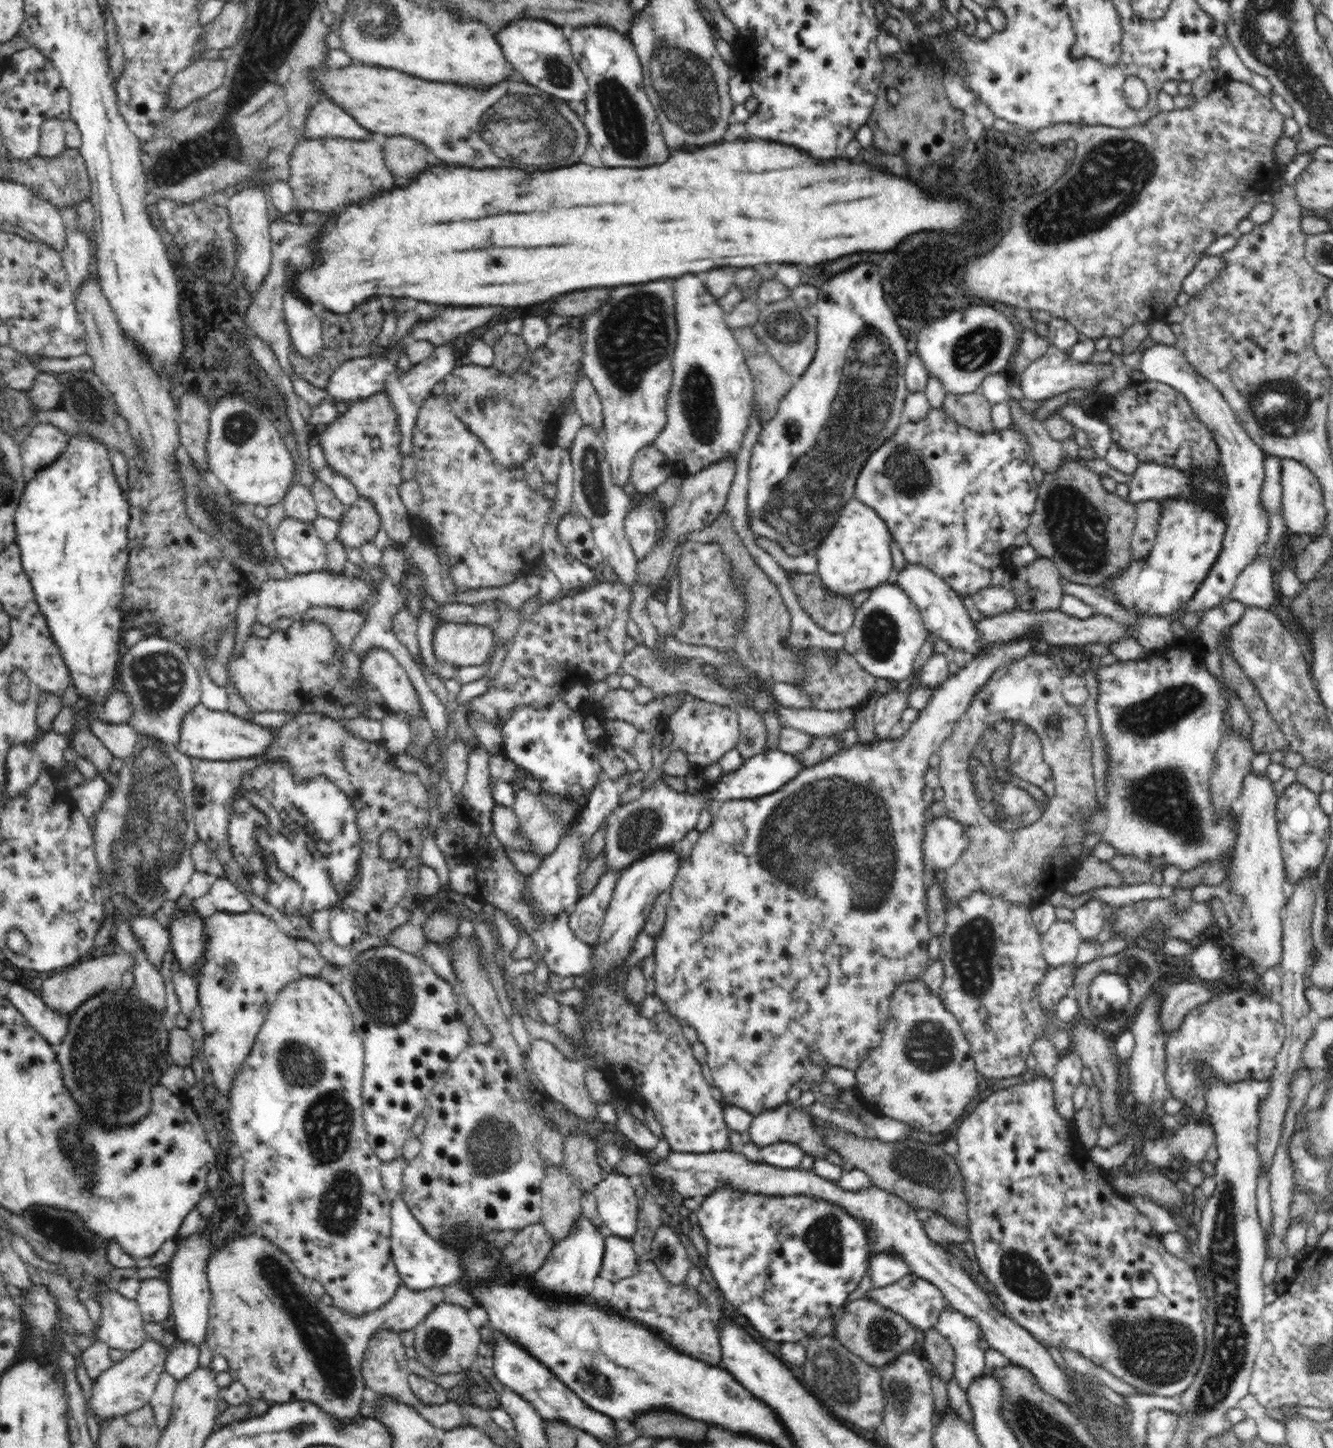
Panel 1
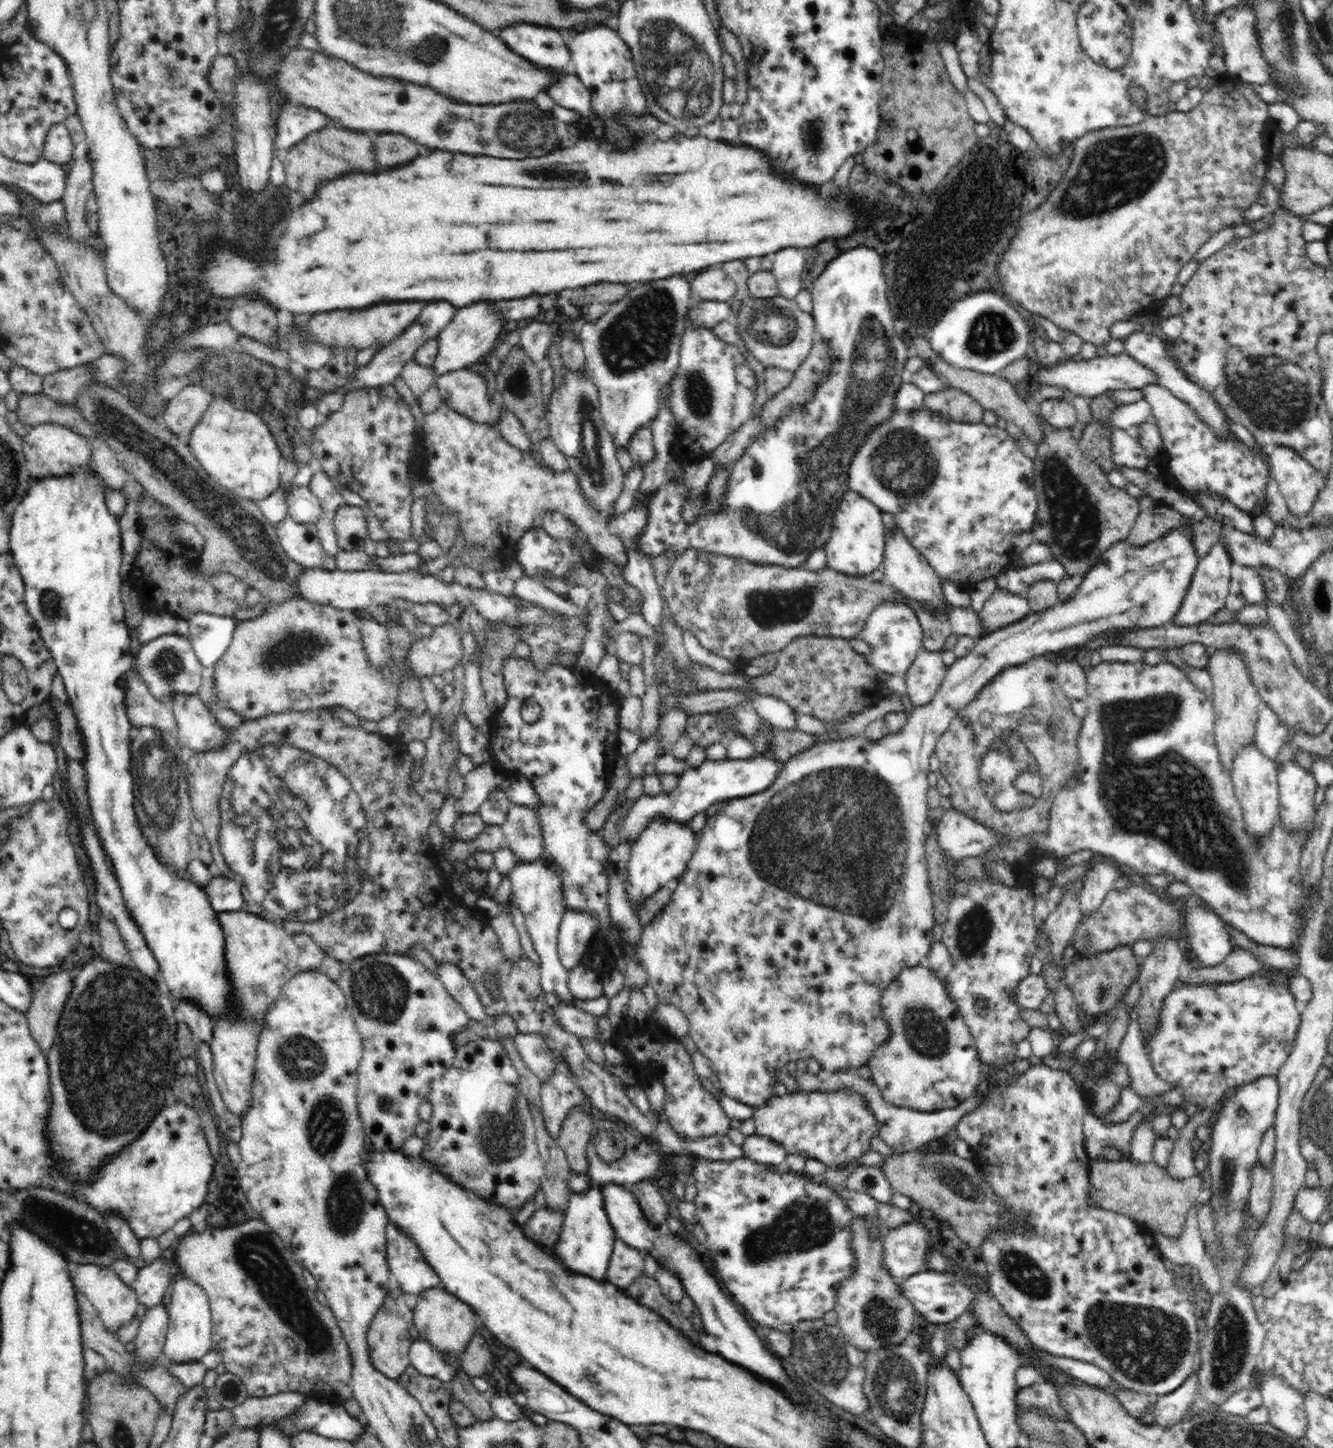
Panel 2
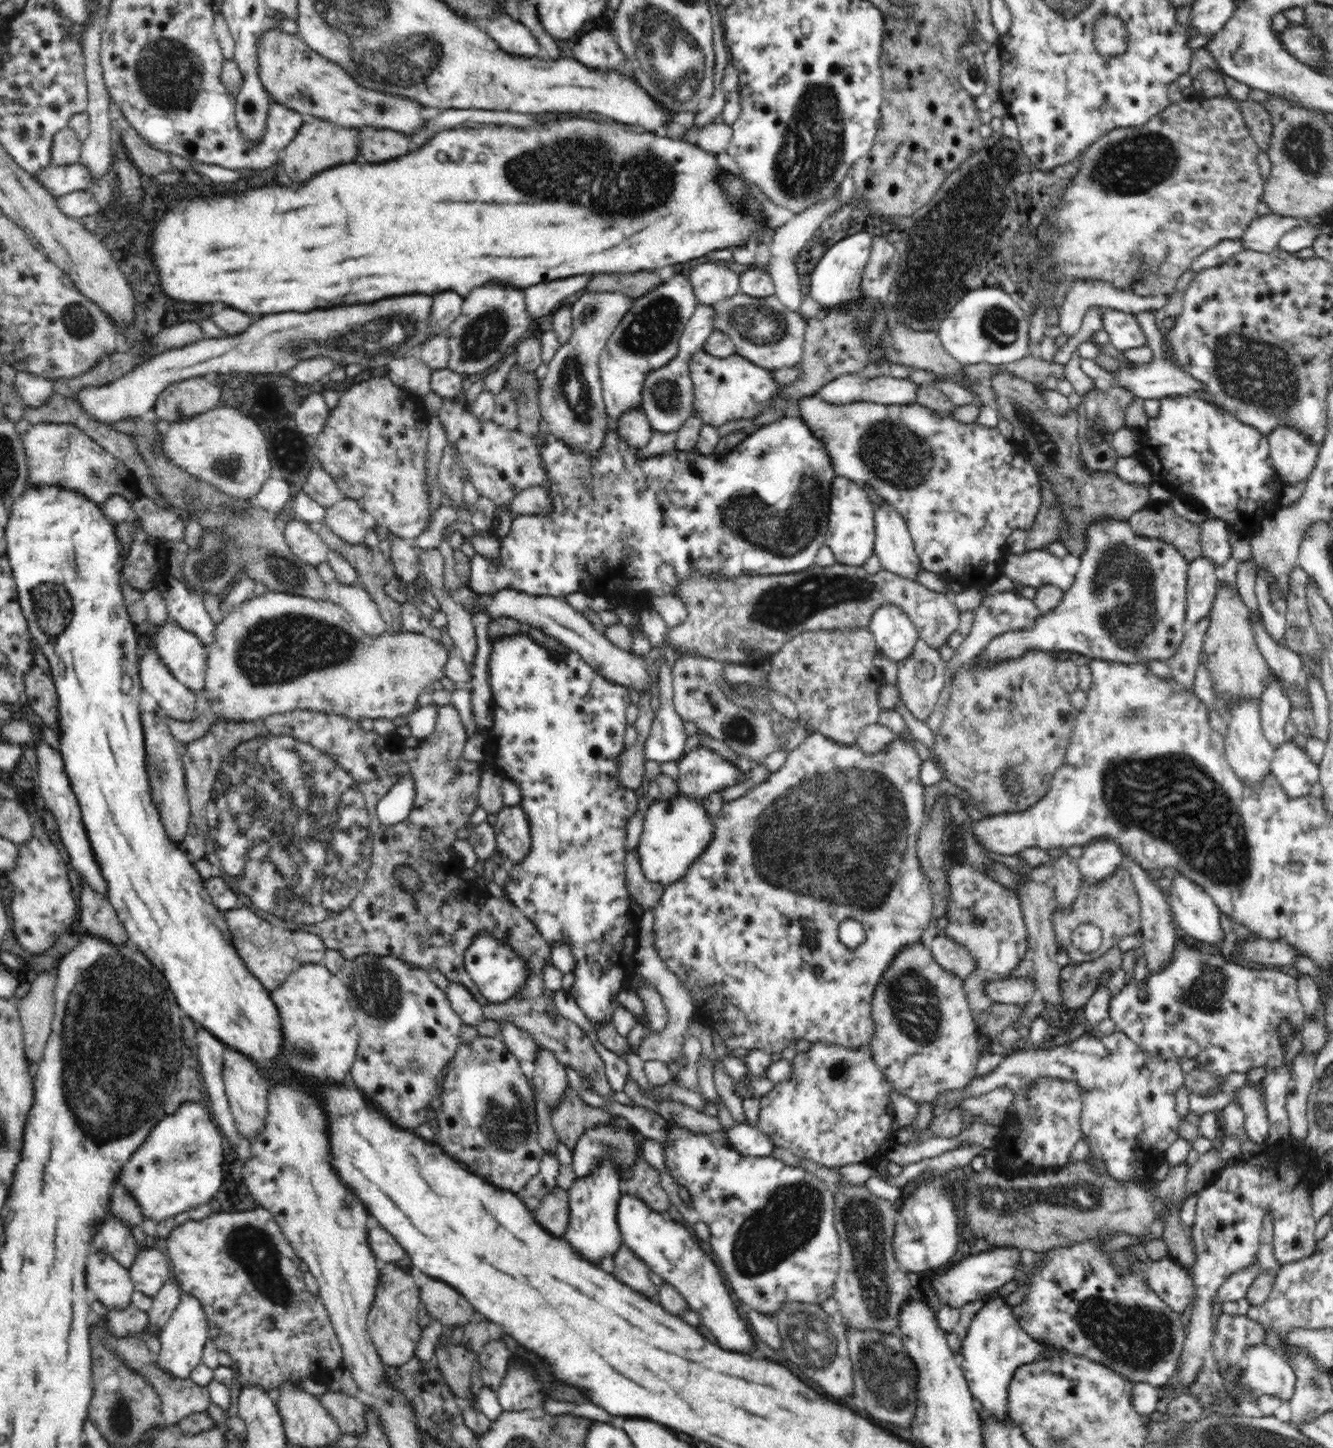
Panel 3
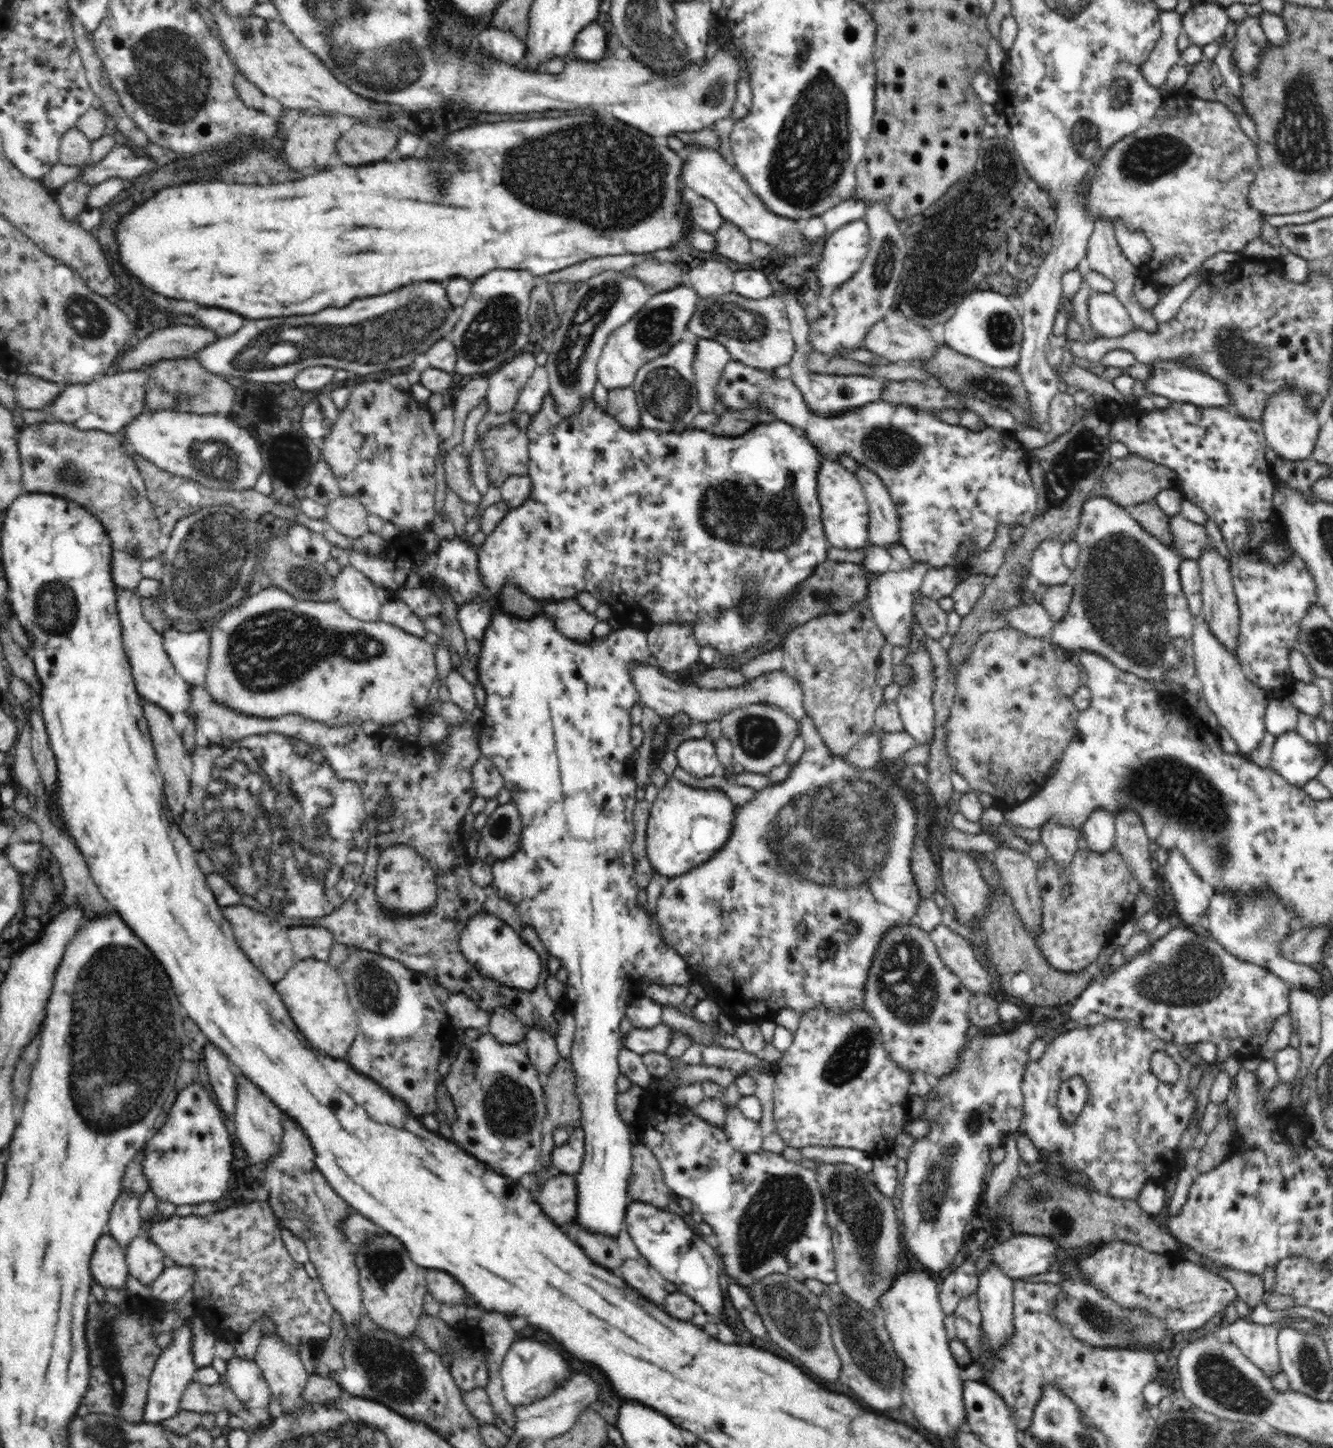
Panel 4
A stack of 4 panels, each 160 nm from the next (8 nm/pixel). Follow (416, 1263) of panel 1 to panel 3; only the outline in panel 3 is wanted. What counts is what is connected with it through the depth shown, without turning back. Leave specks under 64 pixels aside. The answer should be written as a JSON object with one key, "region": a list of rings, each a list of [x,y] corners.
{"region":[[[374,1217],[368,1218],[368,1232],[366,1232],[366,1242],[370,1249],[374,1251],[378,1264],[395,1264],[399,1268],[413,1269],[406,1251],[398,1244],[398,1241],[390,1232],[380,1226]]]}

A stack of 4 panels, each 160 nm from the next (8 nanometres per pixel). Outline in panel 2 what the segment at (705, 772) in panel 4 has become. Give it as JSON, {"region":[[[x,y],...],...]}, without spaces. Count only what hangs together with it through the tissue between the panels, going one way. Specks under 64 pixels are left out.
{"region":[[[754,754],[747,759],[729,759],[710,761],[705,759],[697,768],[689,765],[679,775],[678,786],[669,793],[662,791],[656,796],[641,795],[632,803],[625,817],[622,817],[617,824],[618,832],[623,842],[637,842],[640,832],[652,822],[652,818],[669,818],[674,822],[690,822],[692,816],[705,812],[715,802],[727,802],[730,799],[737,799],[758,794],[766,790],[782,770],[782,761],[772,759],[768,755]]]}

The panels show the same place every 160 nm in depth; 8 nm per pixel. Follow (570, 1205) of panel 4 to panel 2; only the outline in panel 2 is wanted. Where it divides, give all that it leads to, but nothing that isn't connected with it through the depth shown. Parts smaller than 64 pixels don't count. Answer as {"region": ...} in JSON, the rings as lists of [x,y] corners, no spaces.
{"region":[[[544,1206],[522,1225],[523,1233],[534,1244],[552,1248],[559,1239],[564,1217],[560,1210],[551,1210]]]}

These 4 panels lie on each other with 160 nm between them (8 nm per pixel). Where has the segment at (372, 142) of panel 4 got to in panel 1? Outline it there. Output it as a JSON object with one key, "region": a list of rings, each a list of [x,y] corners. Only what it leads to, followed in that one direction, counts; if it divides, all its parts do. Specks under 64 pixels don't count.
{"region":[[[388,136],[381,140],[386,140],[386,166],[392,174],[414,180],[428,166],[432,166],[432,162],[428,160],[430,150],[423,142],[416,142],[409,136]]]}

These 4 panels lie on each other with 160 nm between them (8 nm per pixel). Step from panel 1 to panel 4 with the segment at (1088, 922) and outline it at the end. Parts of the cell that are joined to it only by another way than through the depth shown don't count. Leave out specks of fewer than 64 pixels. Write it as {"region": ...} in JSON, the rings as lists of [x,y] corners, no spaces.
{"region":[[[1096,808],[1082,826],[1087,852],[1104,854],[1115,848],[1115,818],[1107,810]]]}

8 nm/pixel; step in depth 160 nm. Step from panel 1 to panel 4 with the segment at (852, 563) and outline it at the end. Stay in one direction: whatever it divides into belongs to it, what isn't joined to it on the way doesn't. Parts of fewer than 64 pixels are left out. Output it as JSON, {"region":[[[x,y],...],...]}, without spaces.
{"region":[[[823,458],[818,476],[818,500],[821,506],[827,543],[842,550],[858,550],[869,543],[869,506],[864,489],[854,474],[839,462]]]}

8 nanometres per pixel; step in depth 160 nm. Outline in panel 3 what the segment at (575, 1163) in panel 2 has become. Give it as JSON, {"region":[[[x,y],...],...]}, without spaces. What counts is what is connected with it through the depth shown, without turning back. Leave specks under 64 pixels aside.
{"region":[[[568,1084],[562,1100],[550,1108],[550,1120],[559,1142],[563,1142],[563,1145],[572,1152],[578,1138],[597,1124],[608,1124],[609,1115],[607,1111],[588,1105],[574,1087]]]}

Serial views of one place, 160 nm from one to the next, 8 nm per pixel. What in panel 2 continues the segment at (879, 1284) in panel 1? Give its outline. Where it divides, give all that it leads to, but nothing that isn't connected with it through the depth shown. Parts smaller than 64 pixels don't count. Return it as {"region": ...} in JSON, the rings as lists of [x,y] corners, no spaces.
{"region":[[[919,1219],[916,1221],[886,1230],[883,1238],[883,1266],[898,1280],[925,1270],[930,1232]]]}

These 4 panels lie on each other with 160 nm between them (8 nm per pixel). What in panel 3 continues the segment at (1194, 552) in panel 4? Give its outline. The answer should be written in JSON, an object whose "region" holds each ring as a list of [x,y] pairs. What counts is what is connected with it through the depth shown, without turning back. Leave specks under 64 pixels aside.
{"region":[[[1205,520],[1201,523],[1202,555],[1214,565],[1223,565],[1232,556],[1230,536],[1234,534],[1228,524],[1220,520]]]}

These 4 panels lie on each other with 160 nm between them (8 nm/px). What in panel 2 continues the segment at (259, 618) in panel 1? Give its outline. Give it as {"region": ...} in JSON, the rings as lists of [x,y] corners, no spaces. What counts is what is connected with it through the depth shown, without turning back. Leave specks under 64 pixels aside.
{"region":[[[337,568],[333,571],[322,569],[308,571],[297,578],[295,584],[297,594],[294,597],[303,598],[310,602],[332,606],[338,610],[356,611],[370,609],[377,606],[387,606],[394,598],[403,598],[412,603],[434,602],[447,607],[472,605],[489,622],[504,621],[506,623],[519,622],[521,625],[553,625],[555,614],[553,610],[523,600],[523,608],[511,596],[502,596],[488,591],[486,588],[478,589],[464,586],[456,582],[442,583],[434,575],[422,575],[416,570],[410,569],[401,573],[386,573],[381,570],[357,570],[343,571]]]}

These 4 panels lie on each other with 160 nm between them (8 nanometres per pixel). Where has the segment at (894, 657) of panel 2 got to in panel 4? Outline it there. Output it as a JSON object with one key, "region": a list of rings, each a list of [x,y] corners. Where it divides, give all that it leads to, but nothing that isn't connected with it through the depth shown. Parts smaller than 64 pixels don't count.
{"region":[[[915,562],[912,568],[893,568],[886,572],[868,573],[868,598],[866,602],[871,609],[874,620],[881,630],[883,637],[896,650],[899,647],[906,647],[910,644],[913,616],[913,594],[919,591],[921,581],[925,574],[928,574],[929,566],[925,562]]]}

